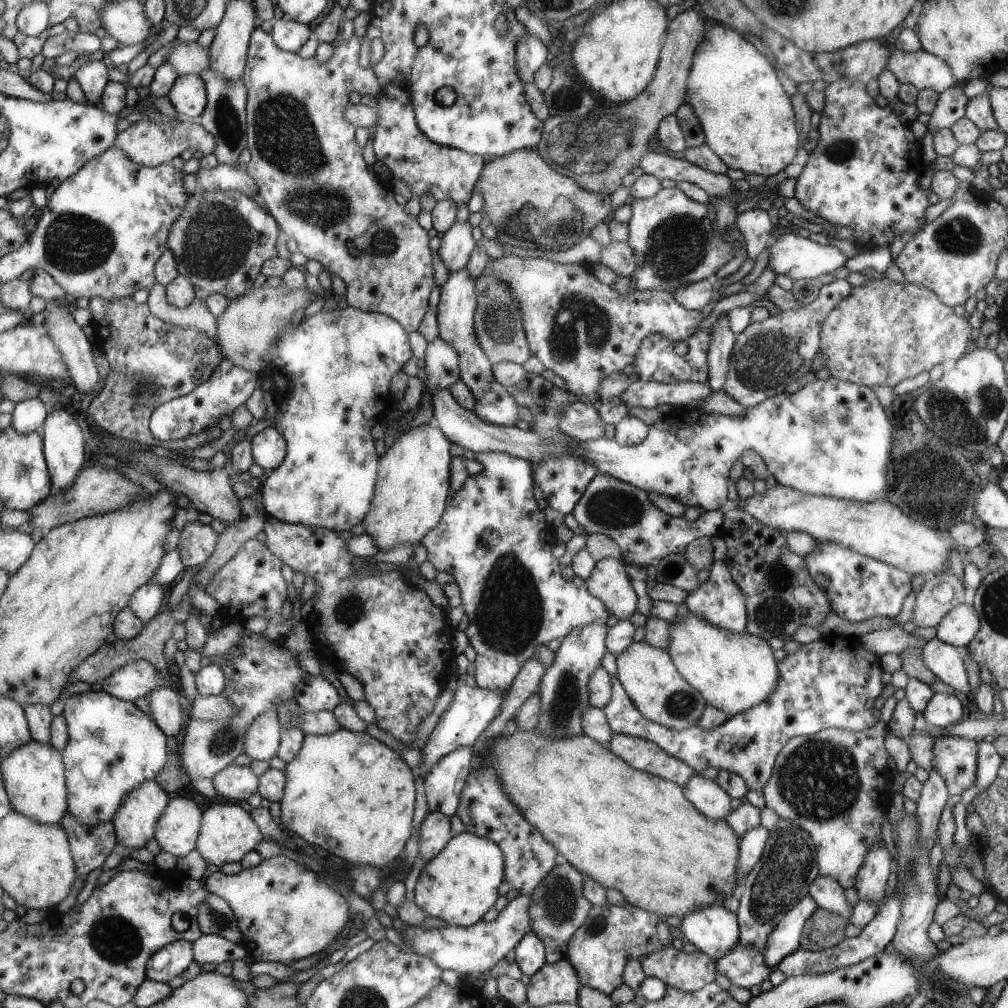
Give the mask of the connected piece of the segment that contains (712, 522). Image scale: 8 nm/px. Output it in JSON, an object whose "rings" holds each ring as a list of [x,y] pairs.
{"rings":[[[602,472],[596,473],[571,513],[587,535],[598,533],[614,540],[620,547],[621,560],[624,563],[646,569],[649,566],[655,567],[668,555],[684,555],[688,544],[700,537],[714,536],[723,521],[723,511],[721,510],[702,513],[694,522],[689,522],[684,517],[668,516],[667,512],[664,512],[651,500],[648,492],[644,489],[636,488],[635,485],[625,483],[614,476],[602,474]]]}

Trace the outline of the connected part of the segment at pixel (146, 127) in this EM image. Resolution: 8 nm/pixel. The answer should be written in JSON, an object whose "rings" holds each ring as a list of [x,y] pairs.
{"rings":[[[182,117],[178,120],[168,119],[164,122],[155,122],[144,118],[144,120],[133,122],[132,126],[120,132],[114,146],[120,148],[136,164],[155,167],[164,163],[171,164],[174,157],[181,155],[184,150],[192,152],[198,150],[206,156],[213,155],[216,148],[216,138],[195,119]]]}

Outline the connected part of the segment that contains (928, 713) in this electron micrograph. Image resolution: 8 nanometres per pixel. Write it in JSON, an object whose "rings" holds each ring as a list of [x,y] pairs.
{"rings":[[[936,693],[928,702],[922,716],[932,730],[944,730],[956,724],[964,714],[964,704],[958,696],[947,693]]]}

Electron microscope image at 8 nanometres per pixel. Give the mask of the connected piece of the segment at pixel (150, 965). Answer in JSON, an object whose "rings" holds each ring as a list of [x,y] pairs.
{"rings":[[[184,939],[168,944],[147,963],[147,979],[160,984],[180,976],[194,959],[194,944]]]}

